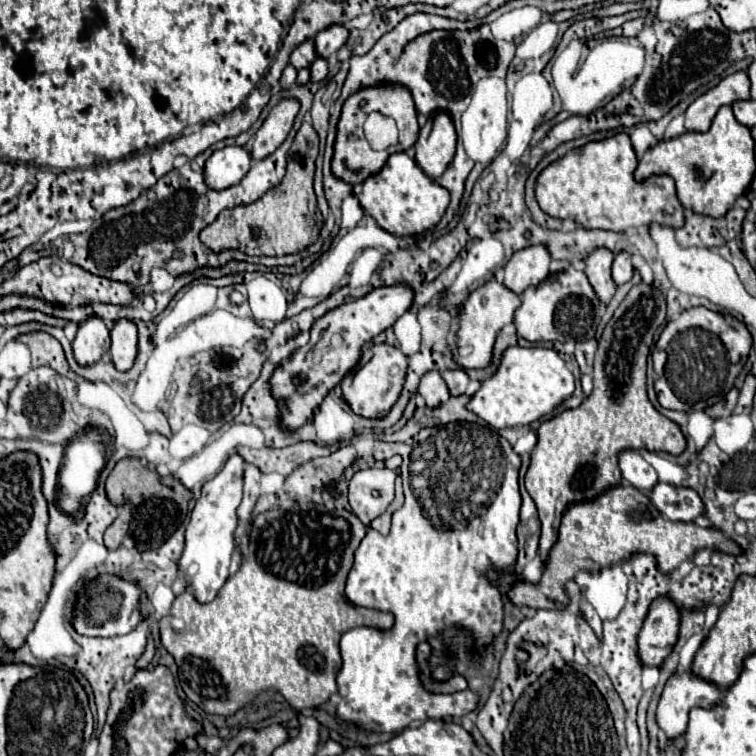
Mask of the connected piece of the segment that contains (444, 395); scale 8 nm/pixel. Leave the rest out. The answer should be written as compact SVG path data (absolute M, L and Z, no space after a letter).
M431 370L421 378L419 394L425 398L427 406L439 406L439 404L447 402L451 396L447 390L447 384L443 382L443 378L437 370Z

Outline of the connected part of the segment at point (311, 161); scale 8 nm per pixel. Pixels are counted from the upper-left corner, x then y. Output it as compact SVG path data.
M311 118L303 120L293 146L287 156L287 174L279 186L267 190L259 200L247 206L235 206L223 210L219 218L201 230L201 242L213 252L227 248L239 248L249 256L283 256L295 254L311 246L321 232L323 216L317 208L317 198L313 192L315 158L319 154L319 136L311 126Z

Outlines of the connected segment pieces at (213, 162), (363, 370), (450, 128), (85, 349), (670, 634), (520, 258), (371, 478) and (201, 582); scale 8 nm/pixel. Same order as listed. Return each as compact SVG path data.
M227 146L211 154L205 164L205 182L209 188L223 190L239 182L251 168L251 152L243 146Z
M371 344L363 350L357 366L343 378L343 398L349 402L351 410L365 418L383 418L391 406L397 402L403 380L407 372L407 356L389 344Z
M447 112L433 114L429 118L429 122L421 128L419 140L415 142L415 160L427 172L427 176L437 180L445 172L445 168L451 164L453 154L455 154L455 146L457 146L457 132L455 132L455 124L453 124L451 116Z
M91 316L79 324L73 340L73 356L79 364L97 362L111 348L111 338L105 322L99 316Z
M667 596L655 598L639 632L641 662L649 666L661 666L677 642L679 626L679 606L675 606L675 602L671 602Z
M527 246L505 264L505 286L521 294L529 286L541 284L549 276L551 254L545 246Z
M365 468L353 474L349 482L349 504L359 520L369 524L379 518L393 500L395 470Z
M233 454L223 466L223 470L215 478L205 482L203 494L191 512L191 520L185 532L185 550L179 560L179 570L199 566L197 574L187 584L187 588L191 588L199 602L211 602L229 578L231 554L235 550L235 526L239 522L239 518L235 518L235 510L239 508L239 502L243 498L243 466L243 458L239 454Z

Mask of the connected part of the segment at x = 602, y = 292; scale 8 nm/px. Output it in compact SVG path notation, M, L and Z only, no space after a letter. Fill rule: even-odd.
M601 246L599 250L593 250L585 260L585 274L601 302L609 302L617 288L615 282L611 282L611 258L615 258L615 254Z

